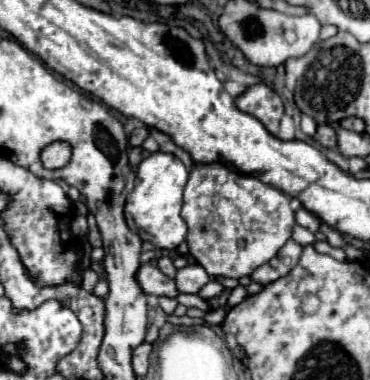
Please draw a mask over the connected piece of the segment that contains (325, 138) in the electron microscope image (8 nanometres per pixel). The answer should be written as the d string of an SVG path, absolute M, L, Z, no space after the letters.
M318 125L318 131L316 131L314 139L316 139L322 147L328 147L328 149L334 149L334 147L338 145L338 141L336 141L336 131L334 131L334 127L330 127L330 125Z

